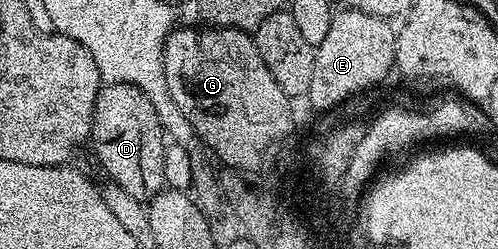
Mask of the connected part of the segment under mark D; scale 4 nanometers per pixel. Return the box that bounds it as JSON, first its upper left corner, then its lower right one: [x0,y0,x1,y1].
[89,81,165,203]

